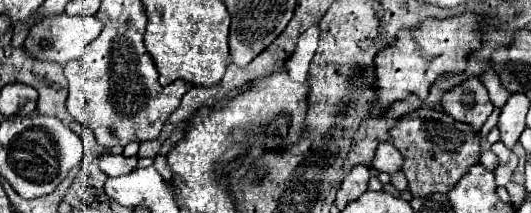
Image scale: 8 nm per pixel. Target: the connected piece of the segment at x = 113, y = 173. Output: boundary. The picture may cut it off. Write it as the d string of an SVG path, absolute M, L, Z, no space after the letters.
M106 153L102 157L98 157L98 167L108 175L108 177L120 177L126 173L132 173L136 169L138 157L124 157L124 155L112 155Z

